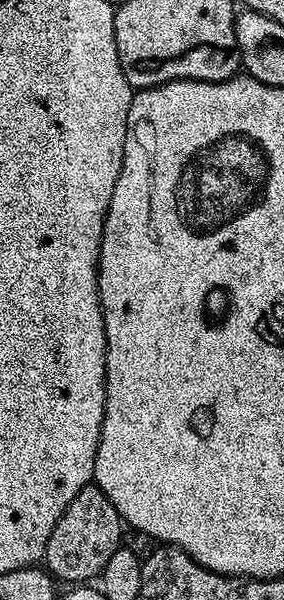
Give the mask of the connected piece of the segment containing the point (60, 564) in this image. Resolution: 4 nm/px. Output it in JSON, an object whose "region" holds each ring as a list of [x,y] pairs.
{"region":[[[90,484],[83,487],[79,496],[67,504],[63,516],[59,516],[47,540],[43,566],[54,579],[69,582],[65,584],[85,584],[100,576],[107,560],[122,546],[123,523],[115,504],[103,496],[96,484]]]}

